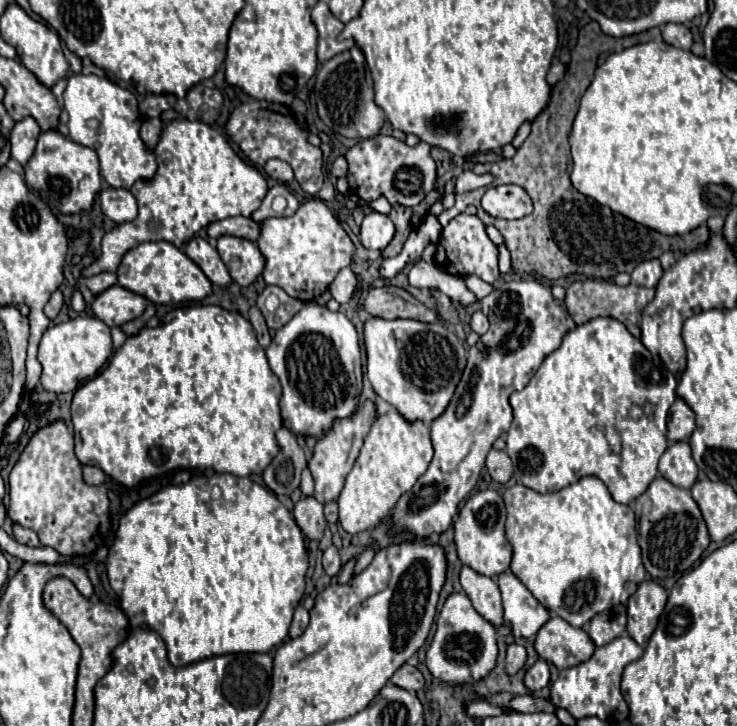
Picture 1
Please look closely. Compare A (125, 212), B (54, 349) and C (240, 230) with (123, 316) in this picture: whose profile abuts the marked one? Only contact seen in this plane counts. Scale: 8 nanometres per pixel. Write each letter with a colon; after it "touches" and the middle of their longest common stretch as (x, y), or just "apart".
A: apart
B: touches (102, 321)
C: apart

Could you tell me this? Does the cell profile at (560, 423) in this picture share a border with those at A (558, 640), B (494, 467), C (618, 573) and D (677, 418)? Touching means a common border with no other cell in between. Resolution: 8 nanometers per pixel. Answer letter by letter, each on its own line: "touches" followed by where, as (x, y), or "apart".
A: apart
B: touches (512, 463)
C: touches (574, 483)
D: touches (666, 430)

